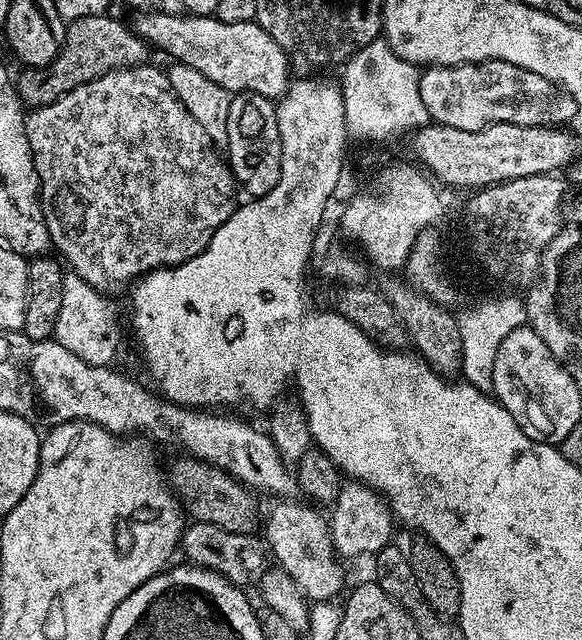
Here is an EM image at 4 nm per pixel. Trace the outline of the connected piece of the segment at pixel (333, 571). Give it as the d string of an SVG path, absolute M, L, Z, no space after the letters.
M278 500L275 501L271 506L270 510L265 511L262 527L264 526L264 534L262 533L263 539L279 564L279 569L286 572L297 586L303 592L303 595L309 601L315 602L328 602L337 599L338 594L341 592L344 586L344 572L340 565L341 561L336 555L336 551L331 540L329 521L323 516L316 512L318 511L315 507L303 504L294 503L294 500Z

